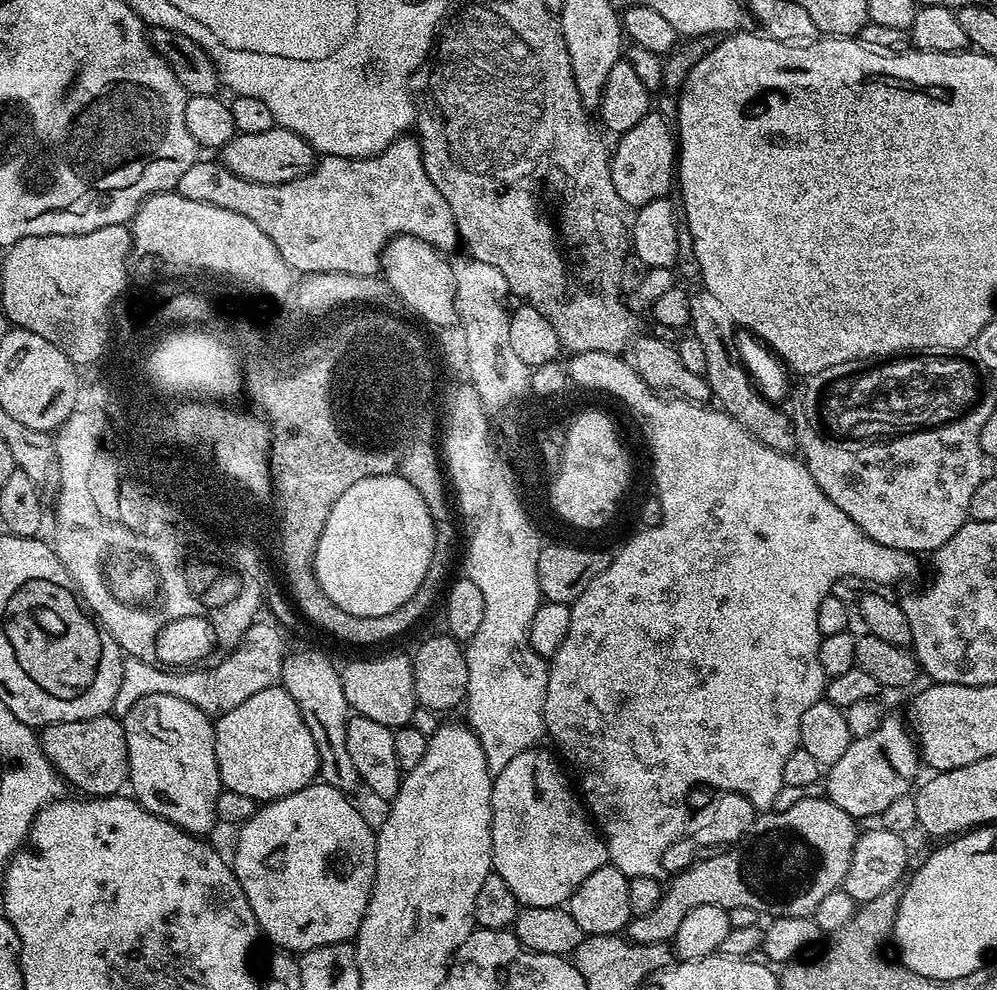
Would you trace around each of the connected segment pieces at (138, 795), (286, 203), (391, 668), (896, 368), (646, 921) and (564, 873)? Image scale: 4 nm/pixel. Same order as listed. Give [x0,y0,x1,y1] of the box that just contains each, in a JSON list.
[[122,694,222,838],[175,135,458,276],[340,655,418,730],[802,354,978,442],[626,795,858,944],[492,746,609,908]]

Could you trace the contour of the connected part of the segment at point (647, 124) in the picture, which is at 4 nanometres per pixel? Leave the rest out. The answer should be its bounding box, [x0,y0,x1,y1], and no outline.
[610,111,678,210]

